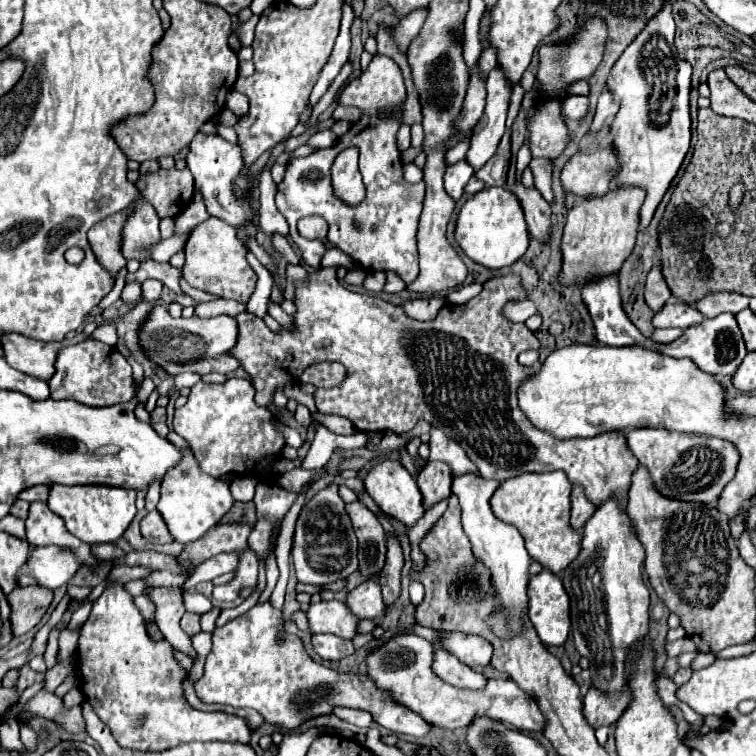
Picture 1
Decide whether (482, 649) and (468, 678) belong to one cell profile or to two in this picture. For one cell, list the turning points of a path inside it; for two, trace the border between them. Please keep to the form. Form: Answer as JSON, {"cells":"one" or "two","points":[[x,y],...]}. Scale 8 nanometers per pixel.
{"cells":"two","points":[[439,647],[455,654],[464,664],[477,670]]}

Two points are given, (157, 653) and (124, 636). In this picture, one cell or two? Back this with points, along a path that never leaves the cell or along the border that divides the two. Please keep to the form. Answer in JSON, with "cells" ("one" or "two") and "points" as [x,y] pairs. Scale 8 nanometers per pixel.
{"cells":"one","points":[[140,641]]}

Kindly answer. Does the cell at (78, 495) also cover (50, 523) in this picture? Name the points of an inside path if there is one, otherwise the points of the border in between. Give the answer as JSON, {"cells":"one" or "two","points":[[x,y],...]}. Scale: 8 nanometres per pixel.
{"cells":"two","points":[[47,502],[48,506],[64,520],[68,532],[90,545]]}

